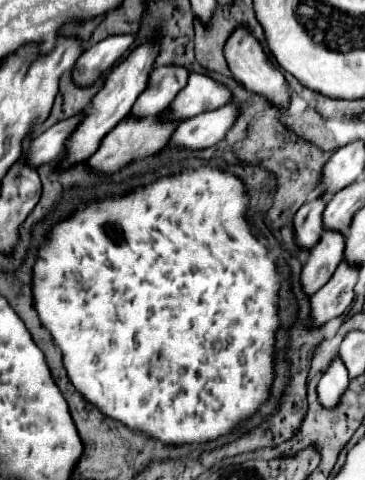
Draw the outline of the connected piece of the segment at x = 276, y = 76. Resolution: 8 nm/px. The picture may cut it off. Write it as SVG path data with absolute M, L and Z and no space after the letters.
M241 23L241 27L235 27L233 33L229 35L227 43L225 43L225 59L227 59L227 65L233 73L235 79L239 79L249 91L257 93L257 95L263 95L267 97L275 107L281 107L281 109L287 109L289 107L289 101L291 101L291 91L283 79L283 73L267 59L261 43L251 35L249 27Z

